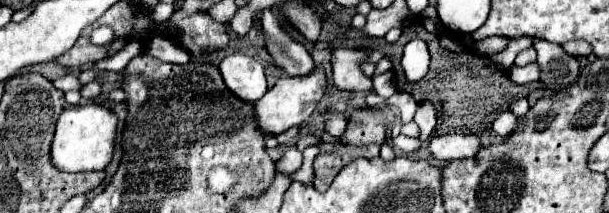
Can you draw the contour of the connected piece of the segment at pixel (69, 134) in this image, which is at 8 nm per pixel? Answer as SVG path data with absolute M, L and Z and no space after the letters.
M98 104L88 106L70 106L58 118L56 134L52 142L52 162L64 172L86 172L86 170L104 170L114 154L118 116Z

